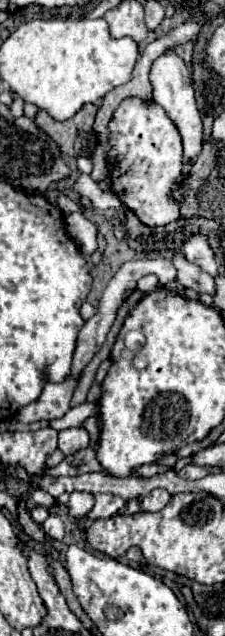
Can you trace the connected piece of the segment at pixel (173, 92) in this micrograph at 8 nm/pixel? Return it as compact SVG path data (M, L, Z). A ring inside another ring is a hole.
M168 51L166 55L158 57L152 65L150 71L150 83L154 87L154 101L166 111L166 115L176 123L178 133L182 137L182 147L184 147L184 159L182 163L192 163L196 161L196 157L202 151L202 121L200 121L200 113L196 107L196 99L194 99L194 89L192 89L192 79L190 79L190 71L184 65L184 61L174 53Z

